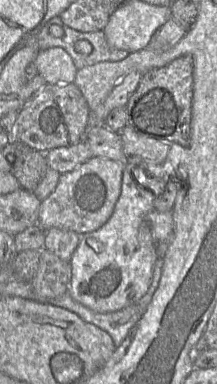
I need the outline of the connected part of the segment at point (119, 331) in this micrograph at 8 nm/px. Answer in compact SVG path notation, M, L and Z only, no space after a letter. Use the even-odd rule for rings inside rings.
M158 258L155 262L152 280L147 293L136 303L126 306L118 311L108 313L93 311L76 301L71 296L70 292L53 298L47 302L76 313L84 321L91 323L107 332L113 339L115 345L119 346L139 322L147 307L151 303L153 296L159 287L162 268L163 261L161 258Z

